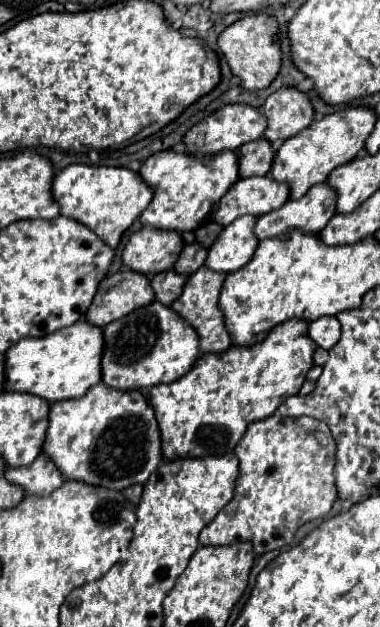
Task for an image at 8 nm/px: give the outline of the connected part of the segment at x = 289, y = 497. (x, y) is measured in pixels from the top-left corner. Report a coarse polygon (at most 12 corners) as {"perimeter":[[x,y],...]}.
{"perimeter":[[273,413],[235,447],[199,545],[289,545],[337,499],[323,421]]}

